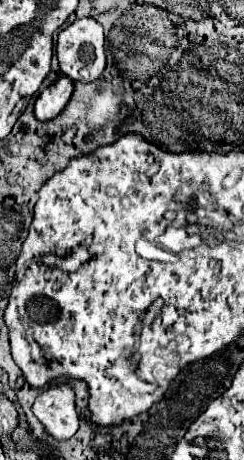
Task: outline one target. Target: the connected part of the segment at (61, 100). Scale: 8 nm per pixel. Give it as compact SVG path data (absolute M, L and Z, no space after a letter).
M59 74L53 84L49 84L35 102L35 116L37 120L51 120L55 118L69 102L73 94L73 80L65 74Z

